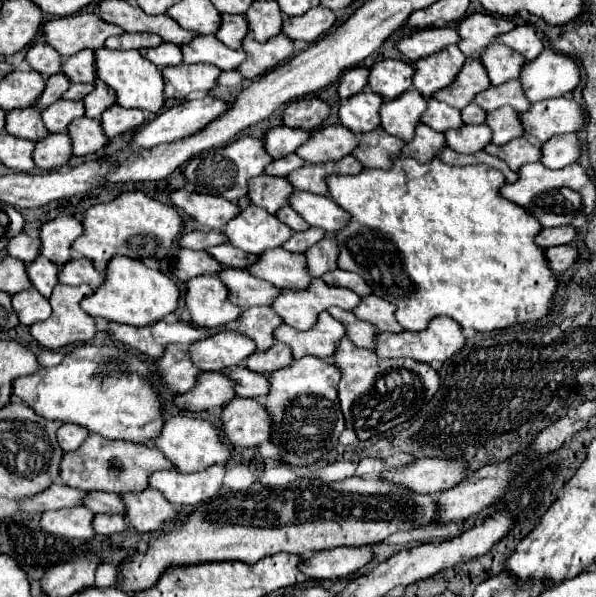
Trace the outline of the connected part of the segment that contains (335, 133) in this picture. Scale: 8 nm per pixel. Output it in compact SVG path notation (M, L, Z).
M328 125L324 129L316 129L310 133L310 139L306 145L302 145L296 153L306 163L328 163L328 161L340 161L342 157L350 155L352 149L356 149L358 137L350 133L344 125Z

